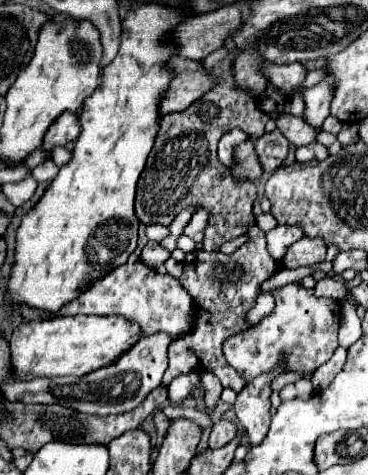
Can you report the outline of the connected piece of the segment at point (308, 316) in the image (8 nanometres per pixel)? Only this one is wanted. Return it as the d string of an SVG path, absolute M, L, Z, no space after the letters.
M298 283L284 285L272 295L276 297L276 309L252 329L230 337L224 345L224 355L228 363L238 369L238 373L246 381L252 381L254 377L270 371L280 359L286 361L290 371L310 375L320 365L324 365L338 347L338 301L318 299L314 297L312 289L304 289Z

